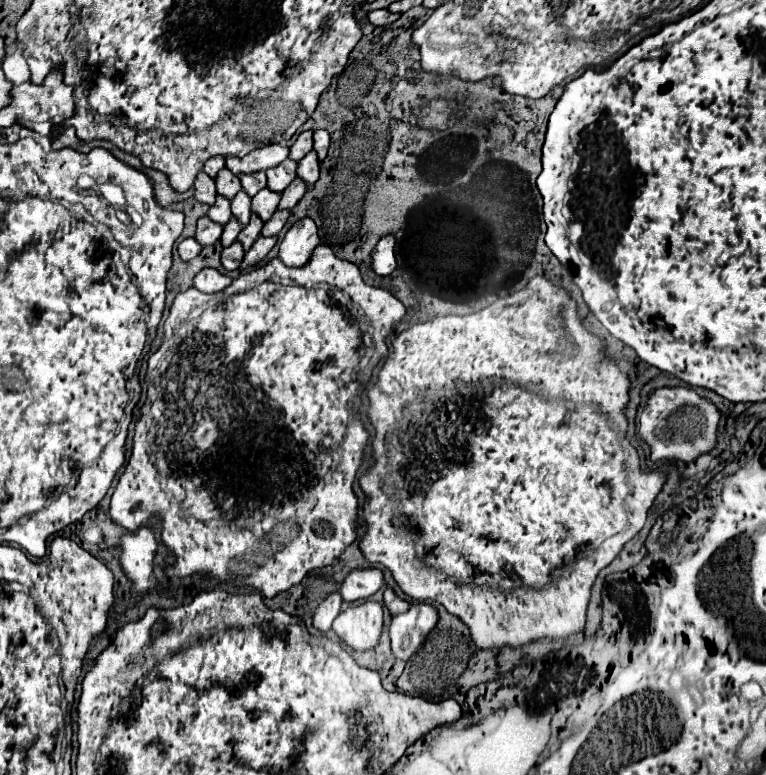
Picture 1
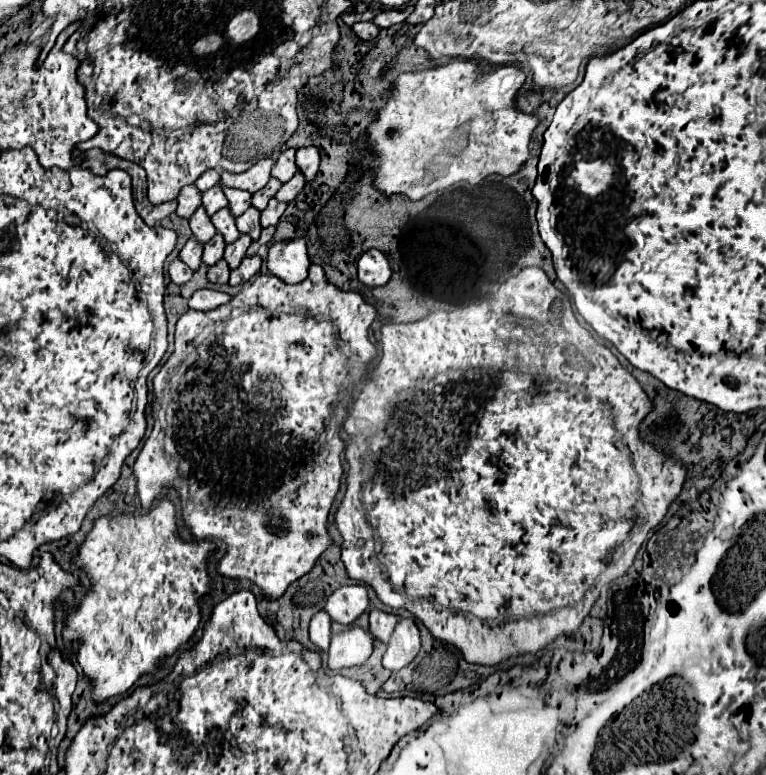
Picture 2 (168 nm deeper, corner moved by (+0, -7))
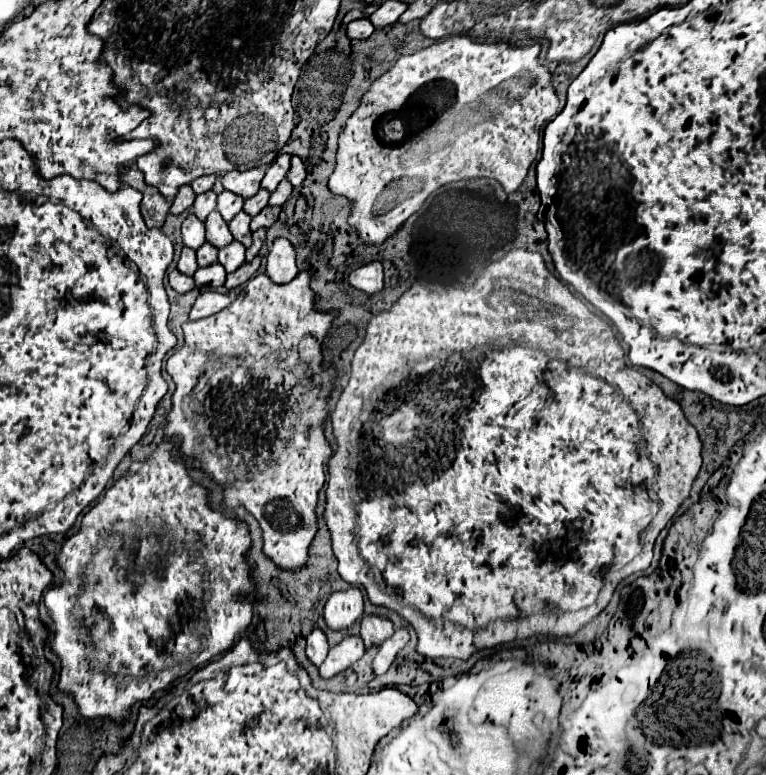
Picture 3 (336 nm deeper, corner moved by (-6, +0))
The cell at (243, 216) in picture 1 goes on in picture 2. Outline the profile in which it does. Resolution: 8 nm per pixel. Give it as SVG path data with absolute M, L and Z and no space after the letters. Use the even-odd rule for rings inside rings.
M224 207L220 213L212 215L212 223L216 225L218 233L224 235L224 241L226 241L226 243L234 243L234 241L240 237L240 231L238 231L238 227L236 227L236 219L234 219L234 215L230 213L228 207Z

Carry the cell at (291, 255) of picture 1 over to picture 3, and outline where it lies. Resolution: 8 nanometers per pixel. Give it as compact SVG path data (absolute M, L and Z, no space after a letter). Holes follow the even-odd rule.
M278 238L266 256L266 276L274 284L288 284L296 274L298 268L294 246L288 240Z

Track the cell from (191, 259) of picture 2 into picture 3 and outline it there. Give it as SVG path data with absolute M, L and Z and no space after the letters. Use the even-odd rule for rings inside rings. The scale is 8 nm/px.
M182 248L182 254L180 254L180 260L178 260L176 268L178 268L180 274L186 274L186 276L192 276L198 270L198 264L194 260L194 250L192 248Z

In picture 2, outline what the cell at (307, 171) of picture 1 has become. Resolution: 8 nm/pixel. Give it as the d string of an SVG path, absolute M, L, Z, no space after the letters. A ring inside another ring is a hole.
M298 171L288 183L284 183L284 185L280 187L280 191L276 193L276 199L290 203L290 201L296 199L296 195L304 189L304 185L306 185L306 177L304 177L302 171Z

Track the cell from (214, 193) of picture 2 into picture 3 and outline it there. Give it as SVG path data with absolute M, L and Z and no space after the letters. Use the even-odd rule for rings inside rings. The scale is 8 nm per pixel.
M210 190L206 194L198 194L190 212L198 218L198 220L206 220L206 216L214 210L214 204L216 204L216 194Z

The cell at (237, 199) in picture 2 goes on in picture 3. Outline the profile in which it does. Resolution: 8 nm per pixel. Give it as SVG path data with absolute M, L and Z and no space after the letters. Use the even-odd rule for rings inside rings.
M222 192L220 196L218 196L218 204L216 204L216 210L222 214L222 218L226 220L226 222L230 222L240 210L242 210L242 204L244 204L244 200L240 198L240 196L234 196L232 192Z

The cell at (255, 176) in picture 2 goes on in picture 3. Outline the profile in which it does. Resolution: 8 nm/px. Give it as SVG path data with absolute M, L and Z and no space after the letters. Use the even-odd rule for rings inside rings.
M252 168L252 170L244 170L244 172L228 172L222 178L222 186L224 190L238 194L242 198L250 198L260 190L260 182L264 176L266 168Z

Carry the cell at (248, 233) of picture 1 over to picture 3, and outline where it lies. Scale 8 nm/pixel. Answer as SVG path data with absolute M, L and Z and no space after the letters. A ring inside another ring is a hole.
M234 240L232 244L228 244L218 252L218 262L224 266L226 272L234 272L244 262L244 252L246 248Z

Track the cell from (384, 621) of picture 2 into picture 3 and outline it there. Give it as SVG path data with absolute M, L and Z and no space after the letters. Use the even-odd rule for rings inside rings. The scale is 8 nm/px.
M364 616L362 618L360 638L364 640L366 650L372 648L372 646L380 646L392 634L394 634L394 626L392 626L390 620L386 620L382 616Z

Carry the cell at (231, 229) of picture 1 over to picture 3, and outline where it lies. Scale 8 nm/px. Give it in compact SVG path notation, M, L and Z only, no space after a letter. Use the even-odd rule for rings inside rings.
M202 244L196 250L196 262L198 266L210 266L218 260L218 248L214 248L212 244Z

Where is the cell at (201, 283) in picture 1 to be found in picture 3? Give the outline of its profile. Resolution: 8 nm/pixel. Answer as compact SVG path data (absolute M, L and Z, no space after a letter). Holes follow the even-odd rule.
M206 290L198 296L198 300L194 302L192 310L190 310L190 320L202 320L208 318L212 314L218 314L220 310L224 310L230 304L230 296L228 294L220 294L216 290Z

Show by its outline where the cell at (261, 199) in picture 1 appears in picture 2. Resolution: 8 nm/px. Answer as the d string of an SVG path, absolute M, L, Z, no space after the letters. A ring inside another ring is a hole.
M250 207L248 211L244 211L244 215L236 217L236 227L240 233L248 233L252 235L252 239L256 241L260 237L260 231L262 231L262 225L260 225L260 209L256 207Z

